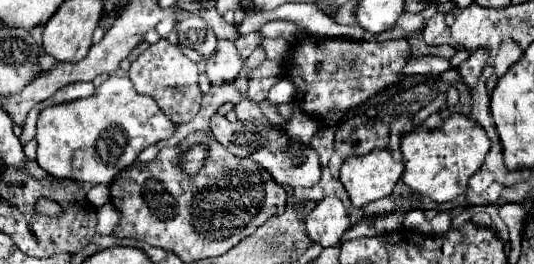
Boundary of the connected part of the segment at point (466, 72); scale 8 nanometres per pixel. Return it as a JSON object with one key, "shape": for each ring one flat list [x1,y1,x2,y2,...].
{"shape":[[477,50,475,54,471,54,471,58,467,58,461,66,459,66,459,74,461,74,461,78,463,78,463,82,471,88,471,86,475,86,477,84,477,78,479,78,479,74,481,74,481,70,483,70,483,64,485,64,485,60,487,60,487,54,485,54,487,50]]}

